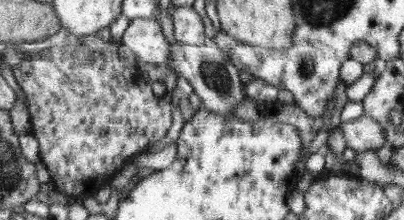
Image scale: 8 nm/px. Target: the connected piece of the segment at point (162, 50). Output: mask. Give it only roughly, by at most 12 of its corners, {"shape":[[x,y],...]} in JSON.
{"shape":[[157,19],[132,20],[122,41],[147,64],[169,66]]}

